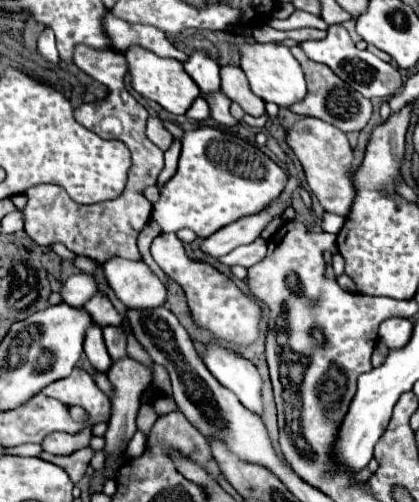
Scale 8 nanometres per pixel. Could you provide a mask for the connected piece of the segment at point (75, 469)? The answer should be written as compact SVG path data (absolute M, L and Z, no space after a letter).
M82 448L82 450L78 450L78 452L70 454L70 456L54 456L54 454L48 454L48 452L40 452L38 458L46 460L46 462L52 462L52 464L58 464L60 468L64 468L71 481L76 484L86 474L92 454L94 454L92 448Z

